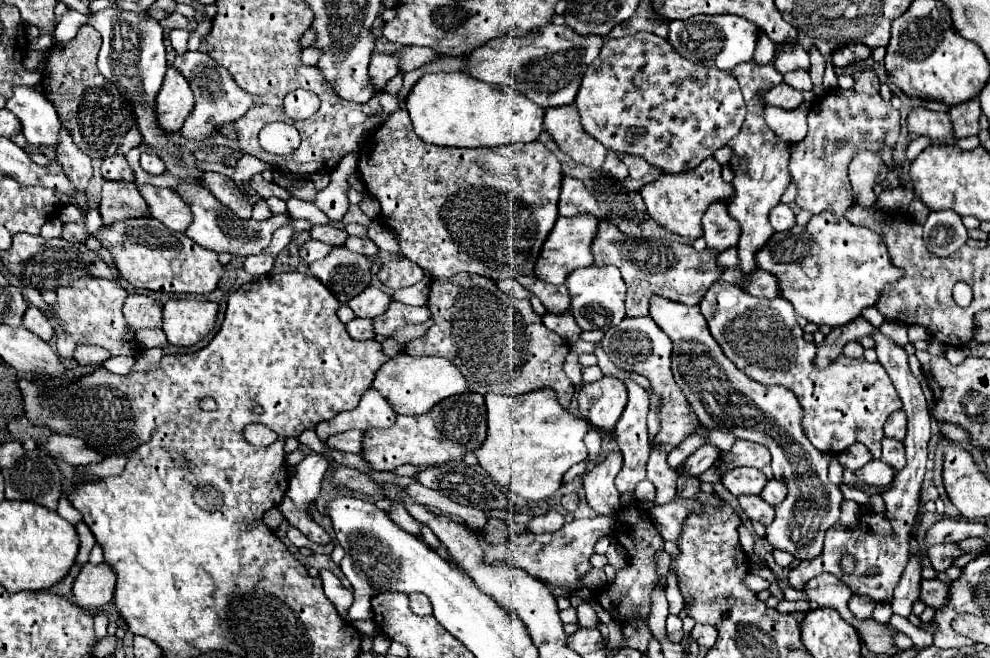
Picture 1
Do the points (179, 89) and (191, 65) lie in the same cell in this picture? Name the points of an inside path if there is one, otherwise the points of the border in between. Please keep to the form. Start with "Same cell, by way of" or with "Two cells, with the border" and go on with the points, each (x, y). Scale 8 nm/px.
Two cells, with the border (173, 66), (185, 76), (195, 97), (195, 107), (185, 120), (181, 131)

